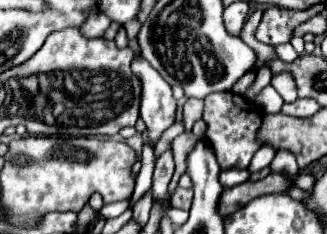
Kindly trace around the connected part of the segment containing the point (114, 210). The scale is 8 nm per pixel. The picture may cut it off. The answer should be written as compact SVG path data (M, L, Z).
M132 196L128 200L122 200L122 202L104 204L104 208L100 210L100 216L104 216L104 218L116 218L116 216L120 216L122 212L126 212L130 208L130 202L132 202Z

